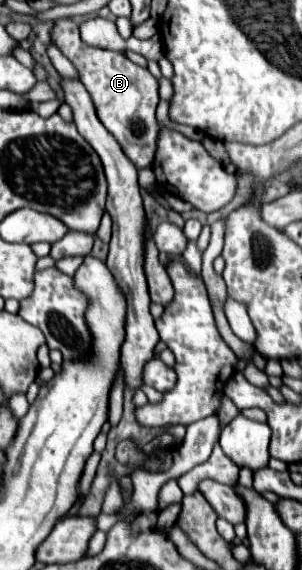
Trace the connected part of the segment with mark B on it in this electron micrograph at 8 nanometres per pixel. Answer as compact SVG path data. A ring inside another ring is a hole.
M56 19L50 31L52 43L72 61L78 71L80 81L92 95L98 119L102 125L116 137L126 157L136 167L150 167L156 153L156 139L158 139L158 123L156 123L156 105L158 105L158 81L152 77L148 69L138 67L120 51L106 51L96 49L80 41L78 23L72 19Z

